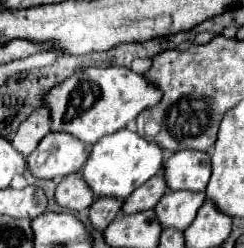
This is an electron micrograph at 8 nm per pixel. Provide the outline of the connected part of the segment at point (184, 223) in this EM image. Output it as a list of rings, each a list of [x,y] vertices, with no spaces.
[[[189,190],[167,192],[155,206],[155,214],[163,228],[175,228],[183,232],[189,226],[189,222],[193,222],[201,204],[203,204],[201,192]]]

